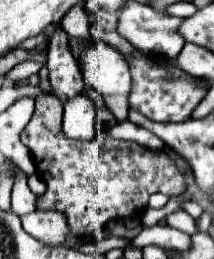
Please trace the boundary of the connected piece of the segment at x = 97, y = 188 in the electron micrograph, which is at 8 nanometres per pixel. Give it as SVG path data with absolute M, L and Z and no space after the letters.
M41 95L35 99L35 113L27 127L21 133L21 141L25 147L29 147L33 161L37 165L37 175L41 181L45 181L47 191L37 201L37 209L57 209L61 213L67 213L67 221L71 225L71 233L77 237L87 237L87 231L93 233L97 229L103 229L109 221L117 219L133 219L135 209L145 211L149 197L155 193L163 193L167 197L183 193L183 173L175 163L175 157L171 157L167 151L151 151L143 145L137 145L133 141L119 141L113 137L93 137L91 141L79 141L69 139L63 133L61 127L63 117L63 105L53 95Z

